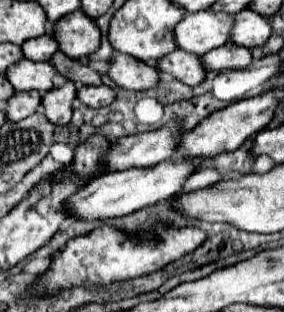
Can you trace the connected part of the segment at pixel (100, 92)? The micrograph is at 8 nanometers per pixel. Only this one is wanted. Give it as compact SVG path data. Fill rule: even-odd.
M81 86L77 90L77 100L89 108L103 108L115 100L115 92L107 86Z

